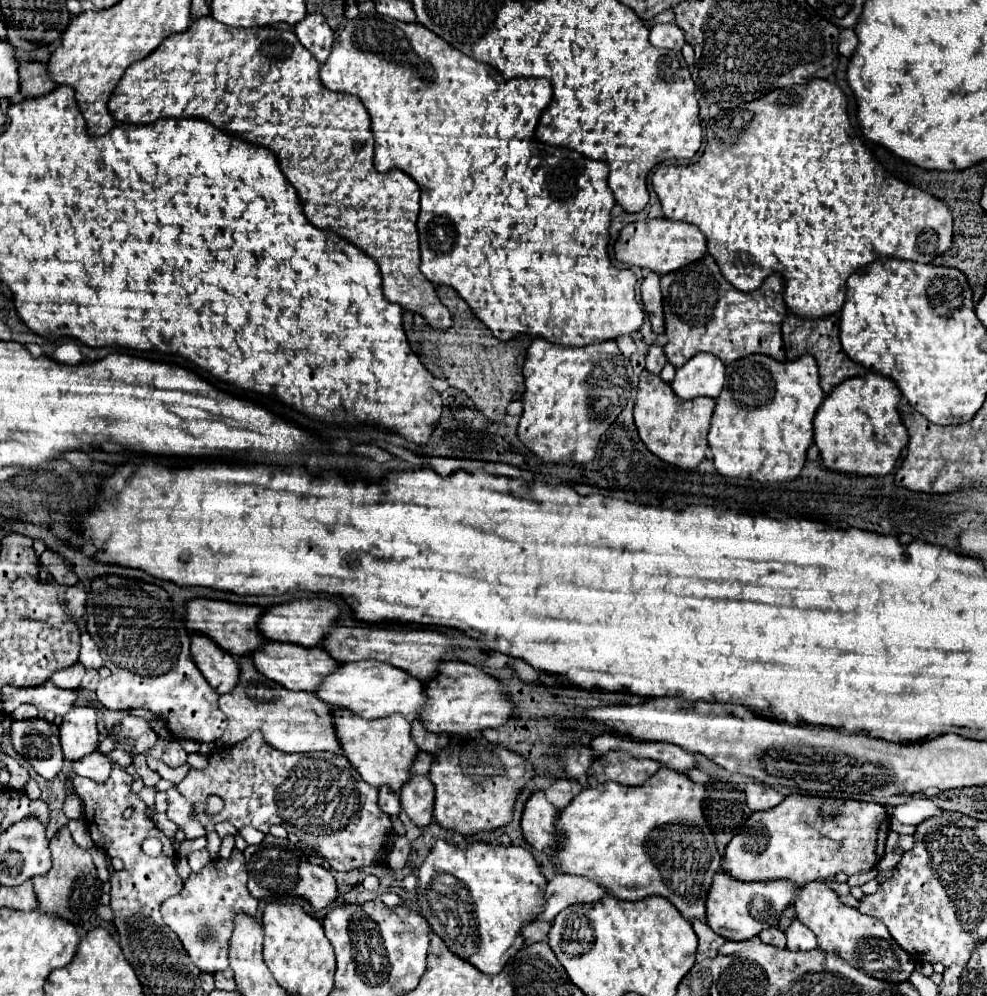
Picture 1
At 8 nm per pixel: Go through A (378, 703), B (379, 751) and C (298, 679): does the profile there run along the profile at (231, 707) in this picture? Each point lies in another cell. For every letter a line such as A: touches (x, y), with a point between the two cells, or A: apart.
A: touches (323, 700)
B: touches (335, 730)
C: touches (266, 677)

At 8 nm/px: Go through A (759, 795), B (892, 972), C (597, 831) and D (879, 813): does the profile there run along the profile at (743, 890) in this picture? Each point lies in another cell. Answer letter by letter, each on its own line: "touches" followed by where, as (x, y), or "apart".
A: apart
B: touches (795, 894)
C: touches (707, 895)
D: touches (758, 881)

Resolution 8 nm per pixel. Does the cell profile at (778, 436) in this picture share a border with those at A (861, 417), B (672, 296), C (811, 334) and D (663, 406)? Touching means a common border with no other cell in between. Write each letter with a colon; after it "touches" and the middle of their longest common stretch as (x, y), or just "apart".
A: touches (813, 419)
B: touches (760, 354)
C: touches (816, 366)
D: touches (709, 423)

